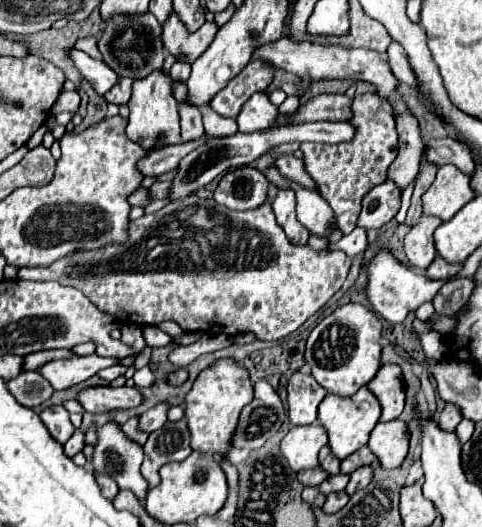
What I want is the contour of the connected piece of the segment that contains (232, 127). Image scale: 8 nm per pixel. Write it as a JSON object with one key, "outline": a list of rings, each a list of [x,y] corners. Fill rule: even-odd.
{"outline":[[[202,105],[200,107],[200,113],[204,117],[204,129],[210,137],[230,137],[234,133],[238,133],[238,125],[234,119],[226,119],[222,115],[218,115],[216,111],[210,109],[210,105]]]}

